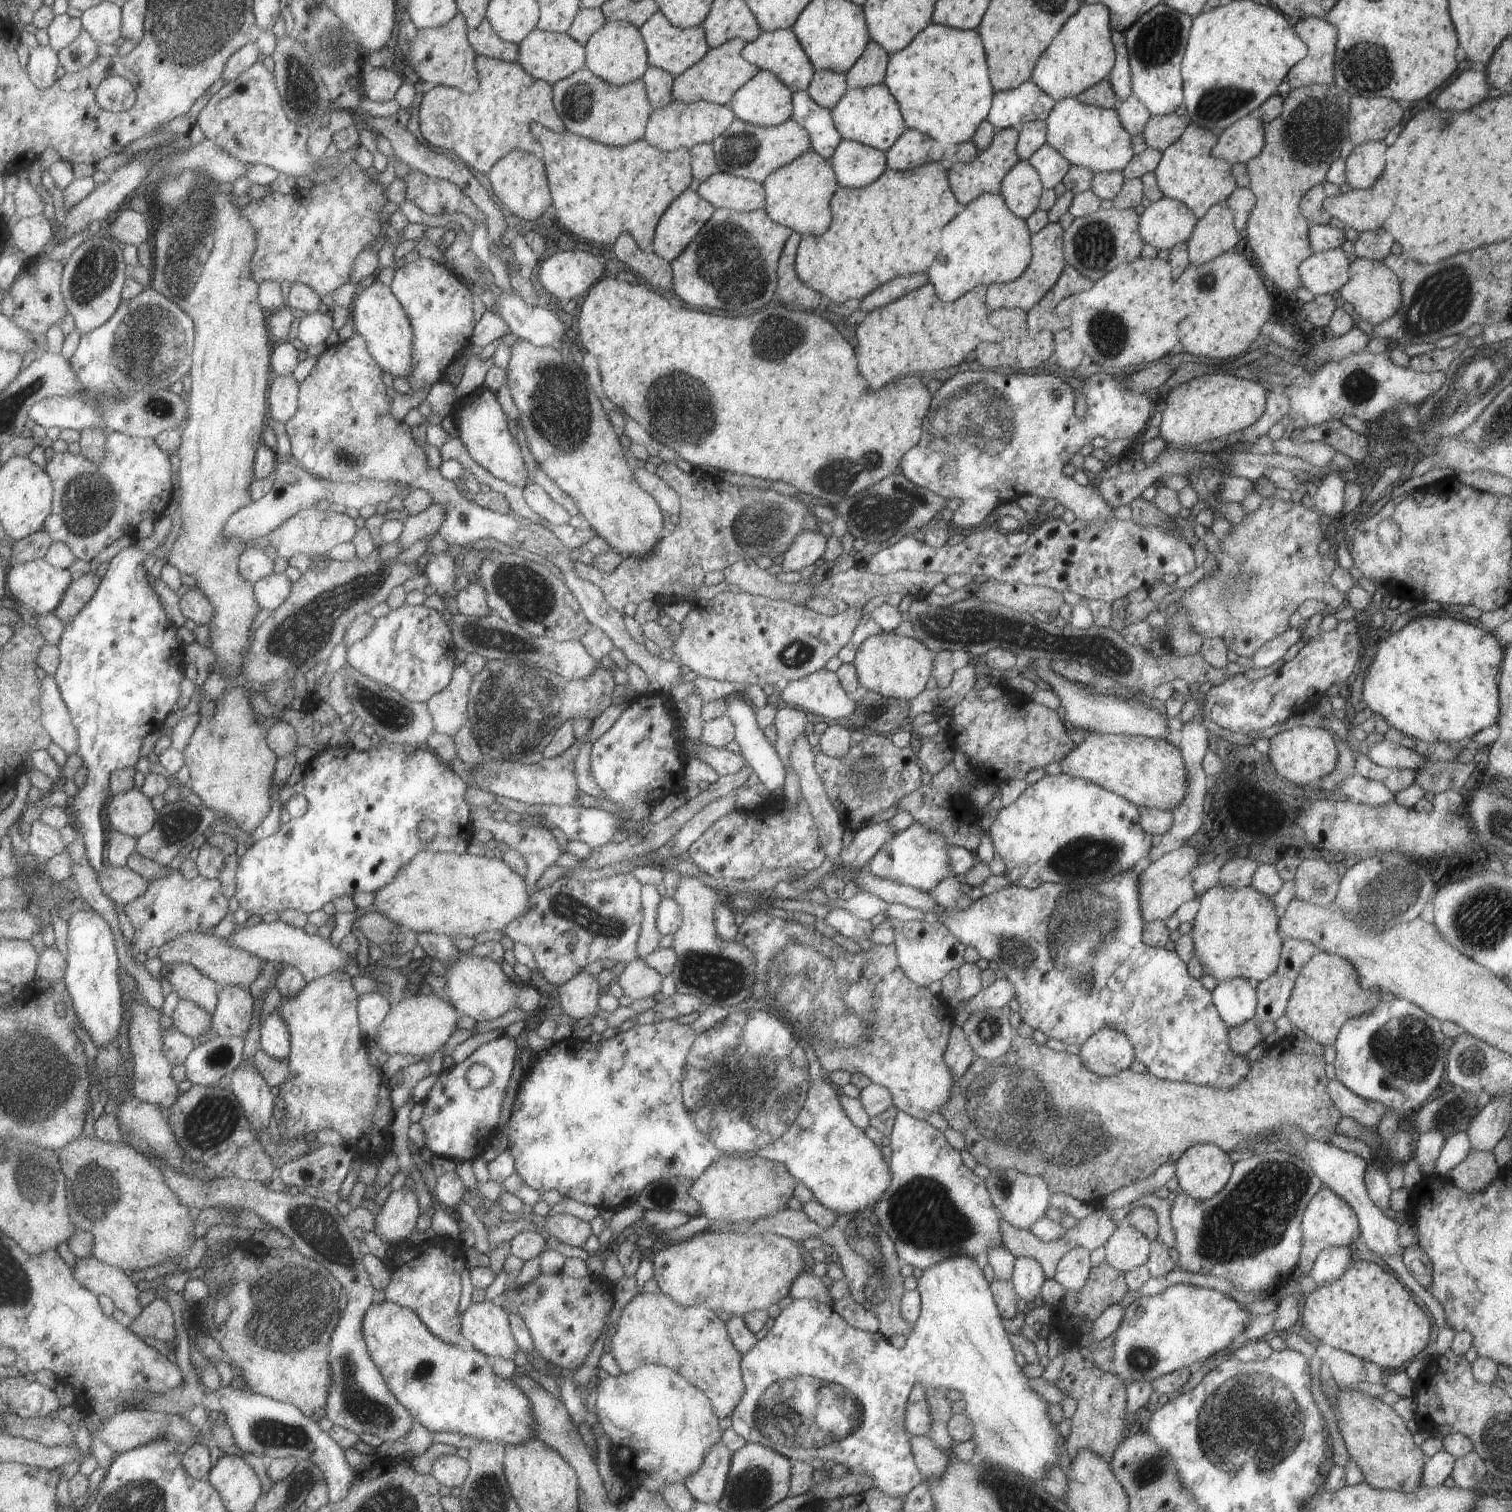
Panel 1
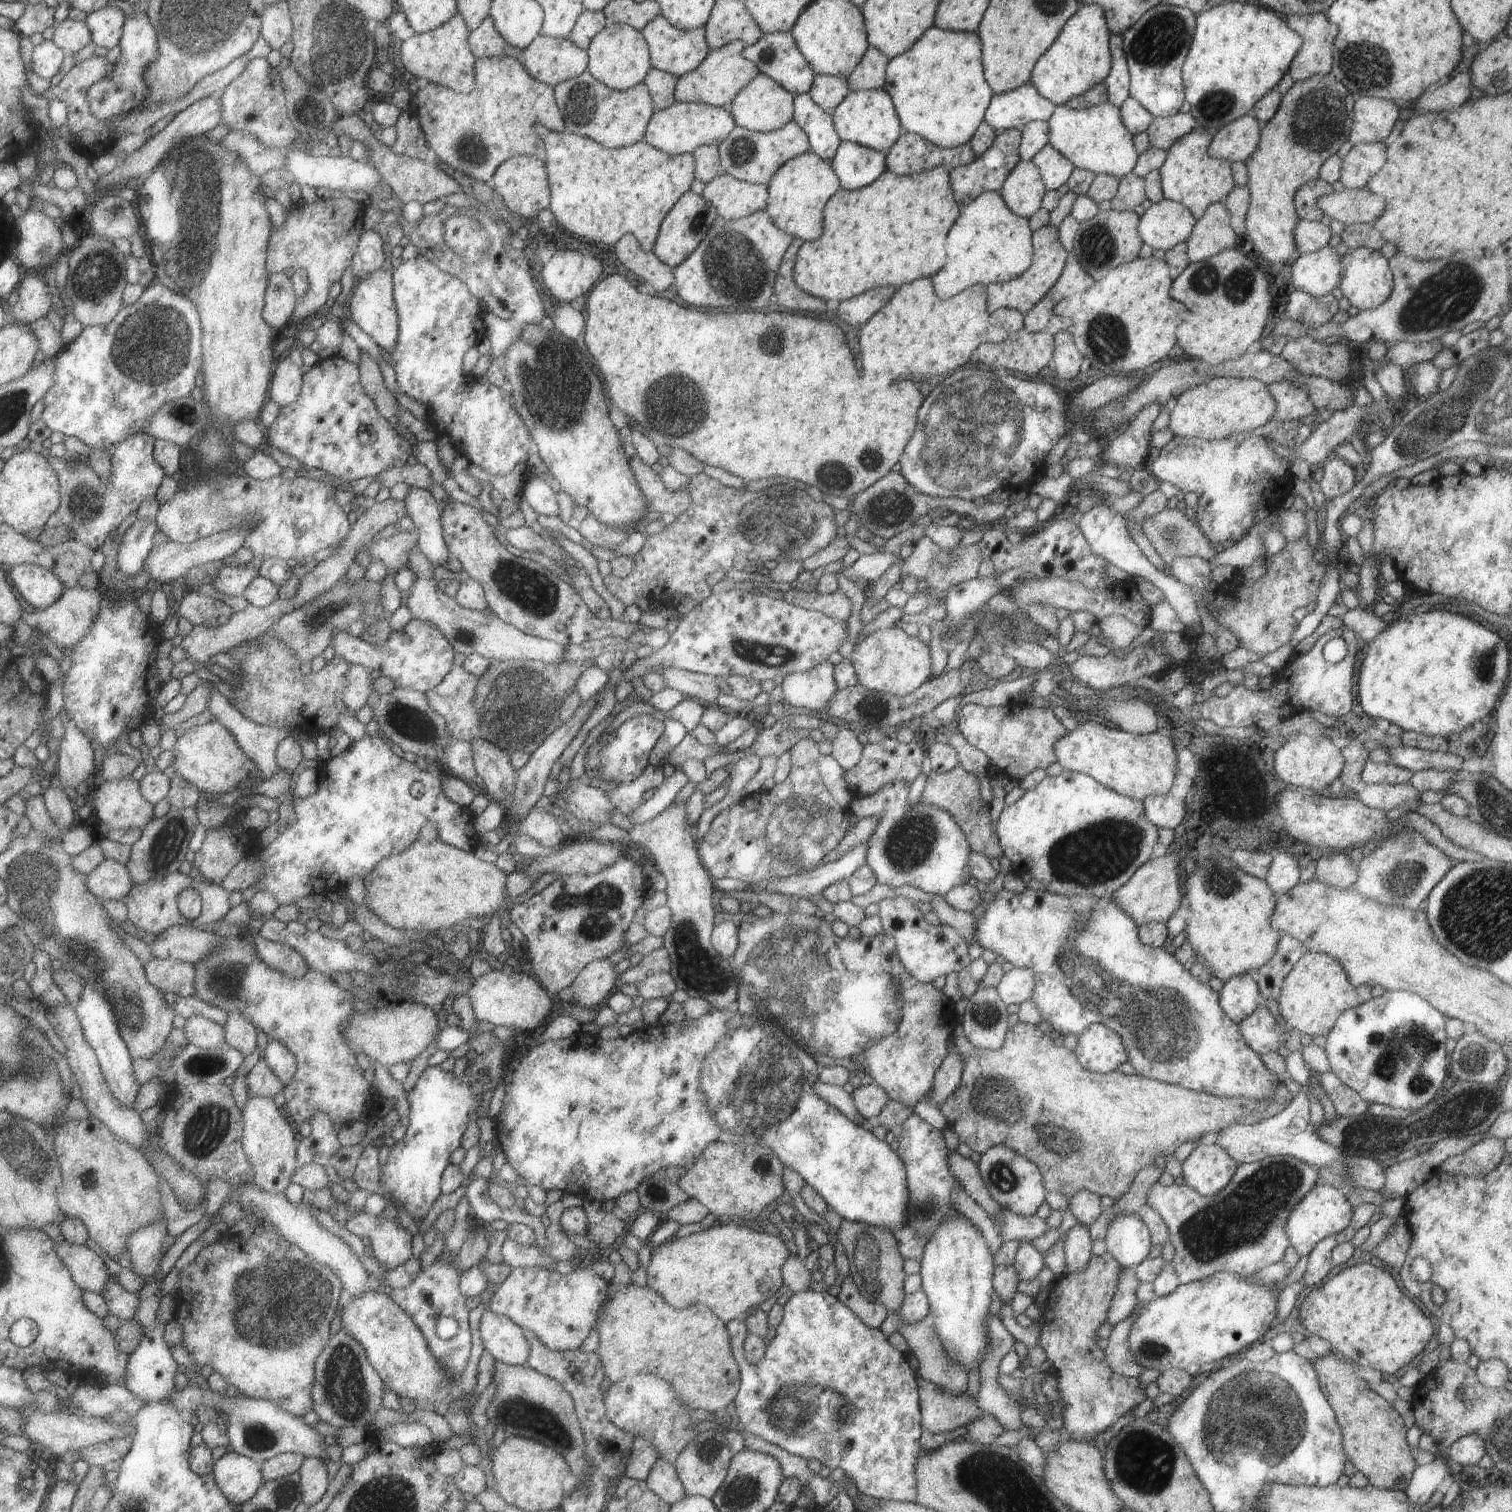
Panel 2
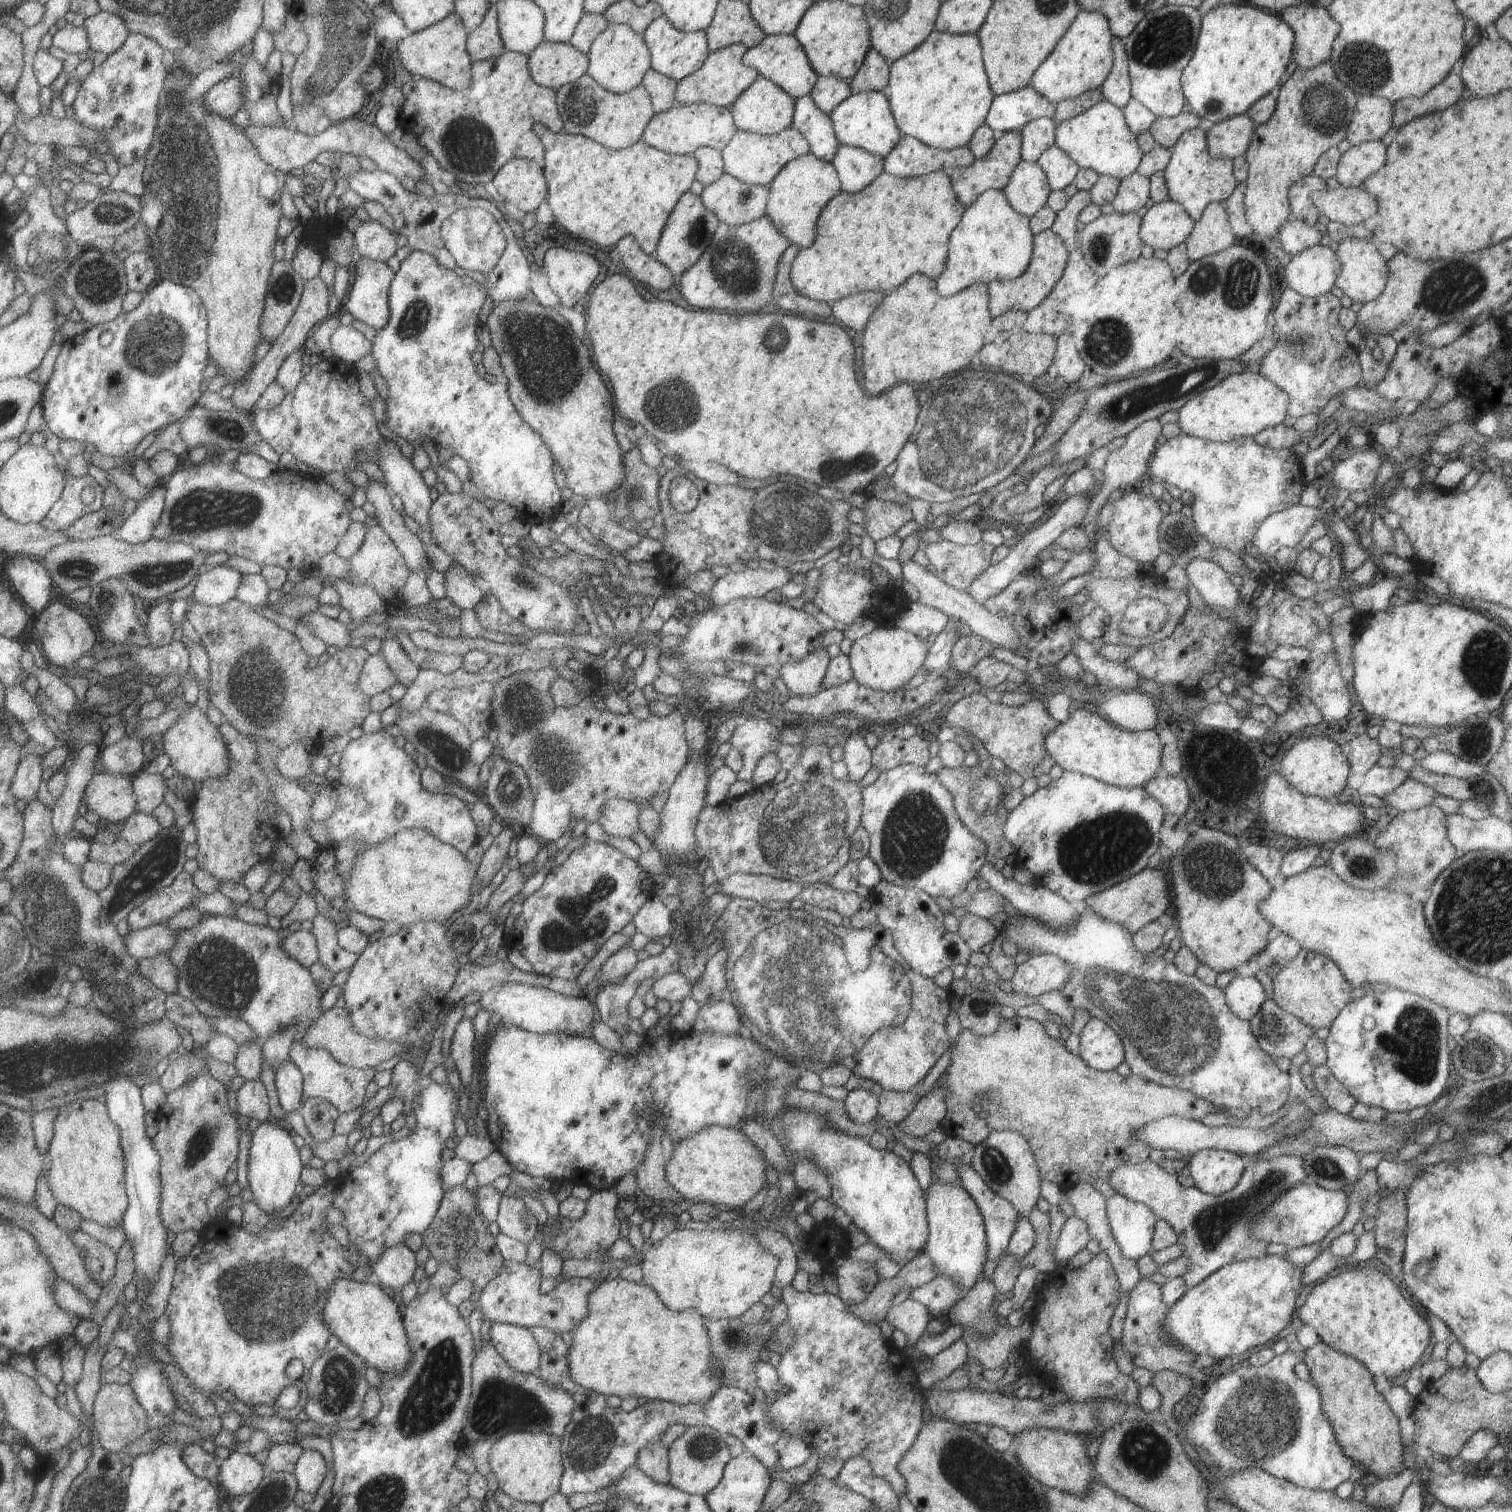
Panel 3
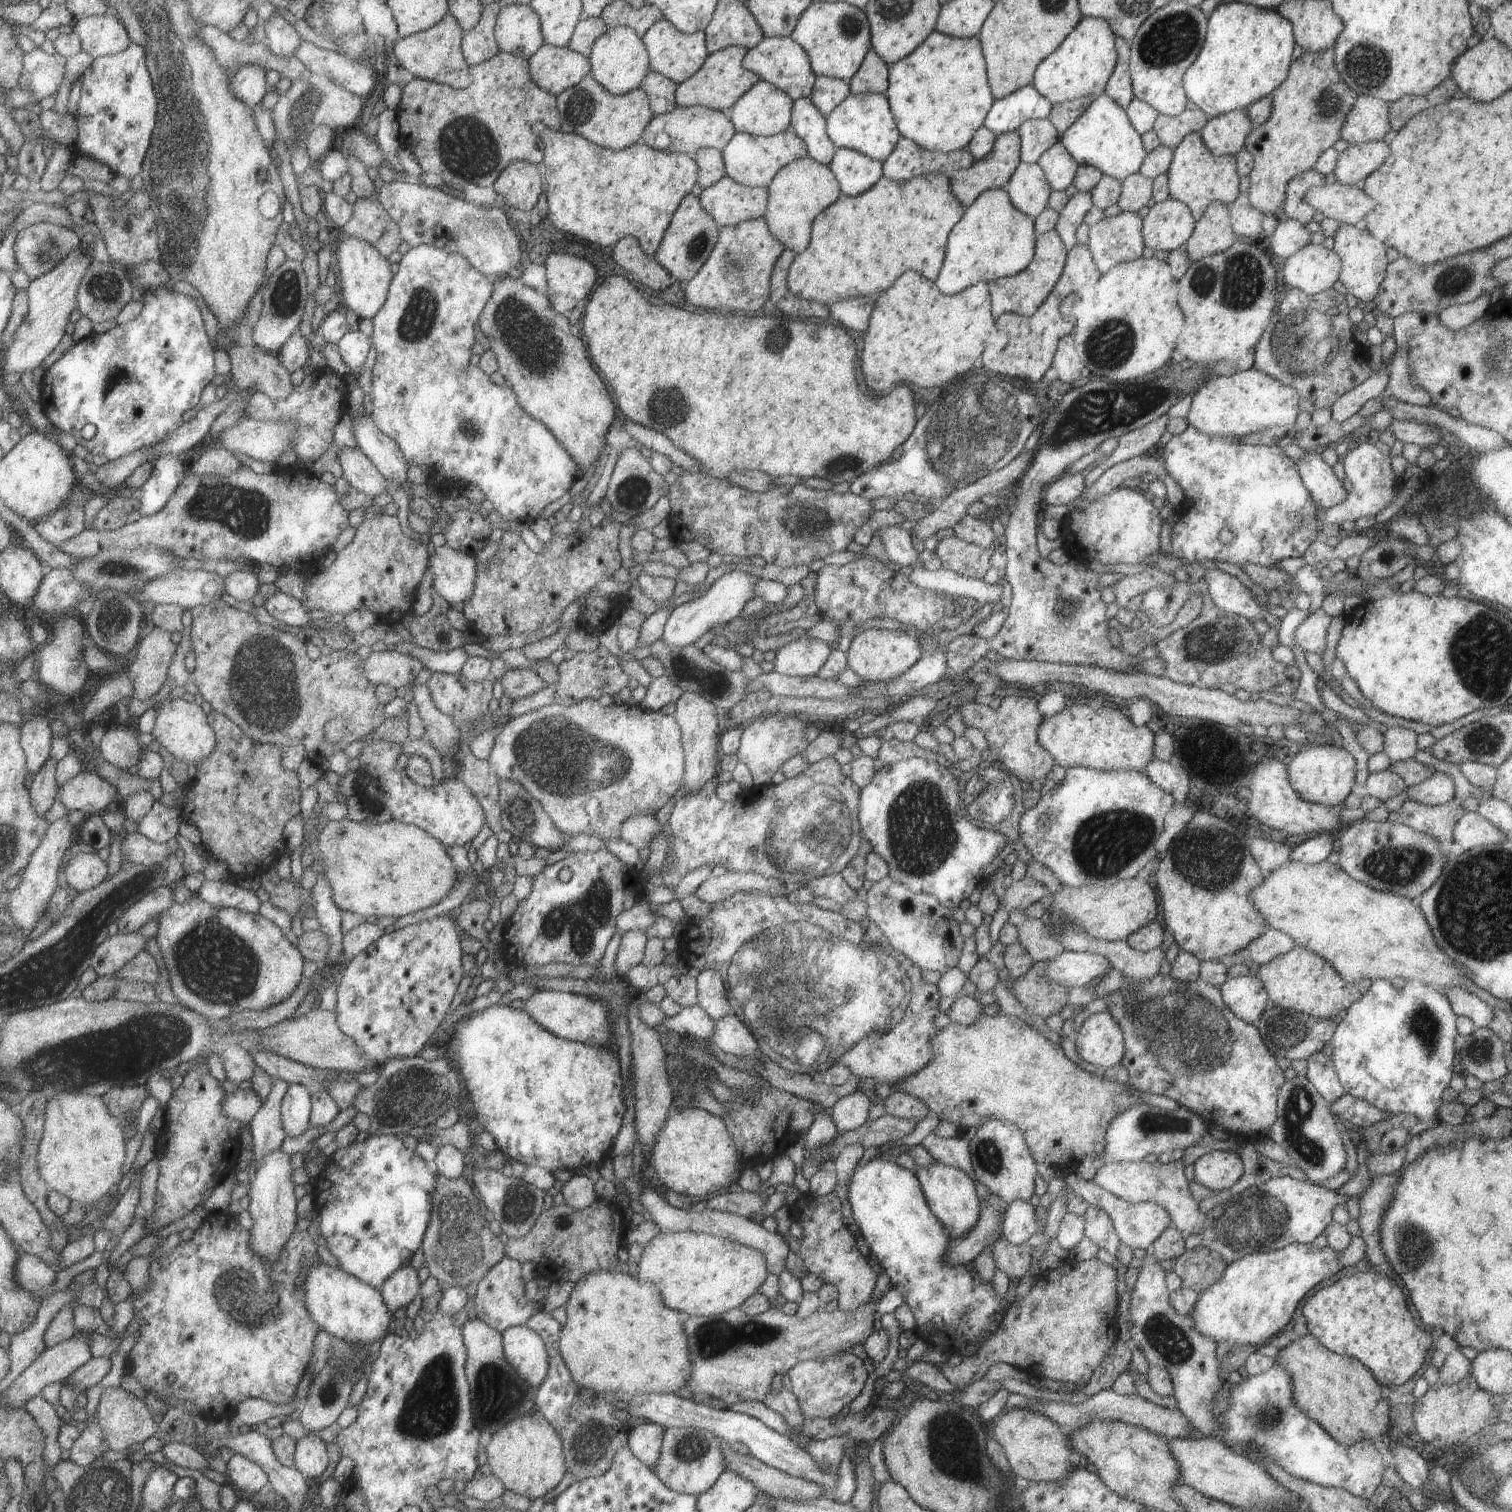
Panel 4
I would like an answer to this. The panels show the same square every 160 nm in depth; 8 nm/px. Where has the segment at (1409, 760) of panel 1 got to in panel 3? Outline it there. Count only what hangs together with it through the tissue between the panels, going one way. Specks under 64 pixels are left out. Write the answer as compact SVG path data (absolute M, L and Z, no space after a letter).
M1436 751L1416 762L1431 773L1453 776L1459 779L1473 778L1486 772L1485 765L1466 762L1449 752Z

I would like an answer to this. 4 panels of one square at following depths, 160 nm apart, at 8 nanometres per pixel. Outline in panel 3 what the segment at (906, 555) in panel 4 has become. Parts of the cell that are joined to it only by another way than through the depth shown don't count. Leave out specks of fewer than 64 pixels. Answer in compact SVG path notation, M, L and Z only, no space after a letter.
M905 560L900 564L902 571L902 579L911 583L917 590L917 602L929 608L935 608L939 612L945 614L948 618L961 620L971 630L972 633L981 636L983 640L991 642L995 647L1009 650L1015 654L1019 648L1025 648L1019 634L1013 630L1012 625L1004 618L998 618L996 614L991 614L982 604L975 602L965 591L953 589L951 586L942 582L934 573L929 573L923 566L916 564L913 560Z

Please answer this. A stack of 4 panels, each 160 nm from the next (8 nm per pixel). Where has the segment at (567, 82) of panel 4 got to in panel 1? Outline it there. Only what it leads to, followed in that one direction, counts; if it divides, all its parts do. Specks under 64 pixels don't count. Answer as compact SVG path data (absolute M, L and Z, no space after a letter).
M534 29L519 42L517 63L532 78L543 80L552 86L585 67L584 47L574 42L566 33L549 33Z

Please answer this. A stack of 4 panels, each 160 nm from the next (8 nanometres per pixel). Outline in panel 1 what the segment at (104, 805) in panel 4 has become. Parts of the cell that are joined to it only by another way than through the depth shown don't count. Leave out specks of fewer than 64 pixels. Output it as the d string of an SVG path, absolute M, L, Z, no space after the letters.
M134 788L113 796L108 815L114 831L139 839L156 826L158 811L148 795L141 789Z

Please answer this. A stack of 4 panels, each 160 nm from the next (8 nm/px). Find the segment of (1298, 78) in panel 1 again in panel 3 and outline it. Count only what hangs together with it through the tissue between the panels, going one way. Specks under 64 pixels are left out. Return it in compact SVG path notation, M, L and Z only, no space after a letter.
M1295 6L1285 8L1279 16L1294 33L1292 58L1296 68L1309 70L1331 58L1333 40L1340 28L1327 9Z

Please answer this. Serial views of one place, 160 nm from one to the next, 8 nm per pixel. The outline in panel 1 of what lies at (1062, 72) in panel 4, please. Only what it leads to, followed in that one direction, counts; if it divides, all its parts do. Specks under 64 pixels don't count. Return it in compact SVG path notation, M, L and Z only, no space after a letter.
M1081 3L1037 60L1030 81L1054 102L1068 97L1076 98L1083 90L1108 77L1114 64L1111 34L1107 8L1100 3Z

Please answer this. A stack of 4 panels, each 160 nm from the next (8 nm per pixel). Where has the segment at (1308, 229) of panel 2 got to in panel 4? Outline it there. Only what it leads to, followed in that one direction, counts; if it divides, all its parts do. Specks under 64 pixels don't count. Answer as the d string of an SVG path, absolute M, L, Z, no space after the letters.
M1287 218L1279 222L1269 238L1262 238L1261 243L1268 255L1274 254L1279 258L1287 259L1307 245L1311 235L1305 225Z

